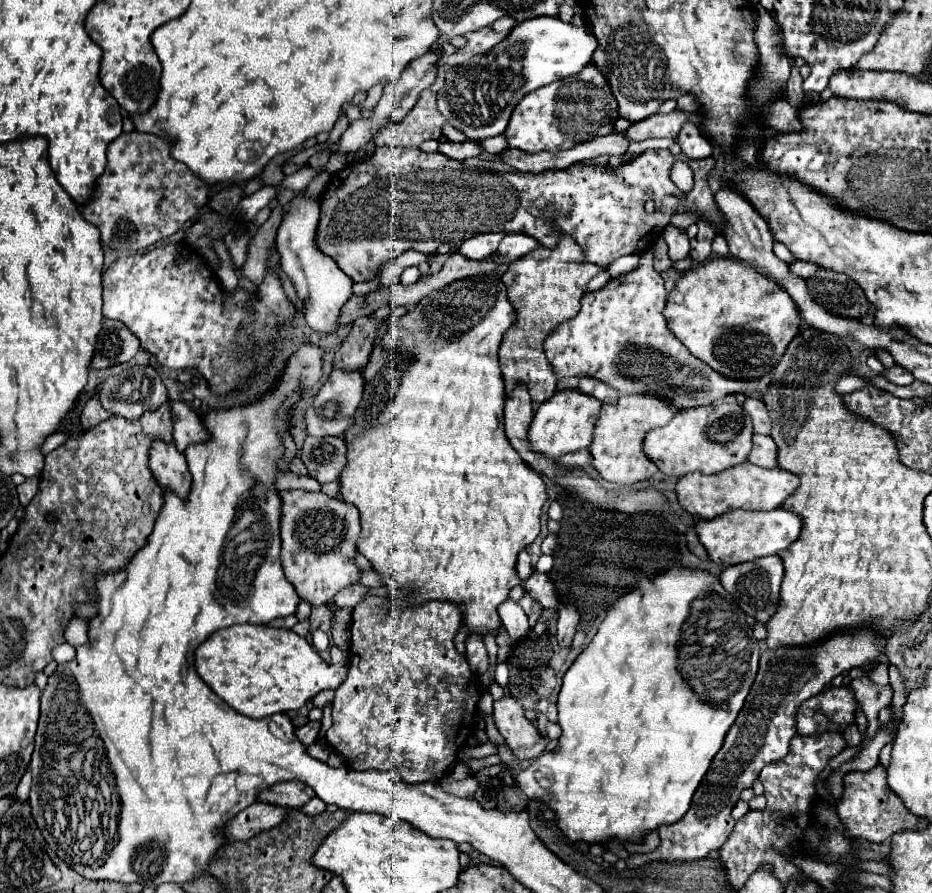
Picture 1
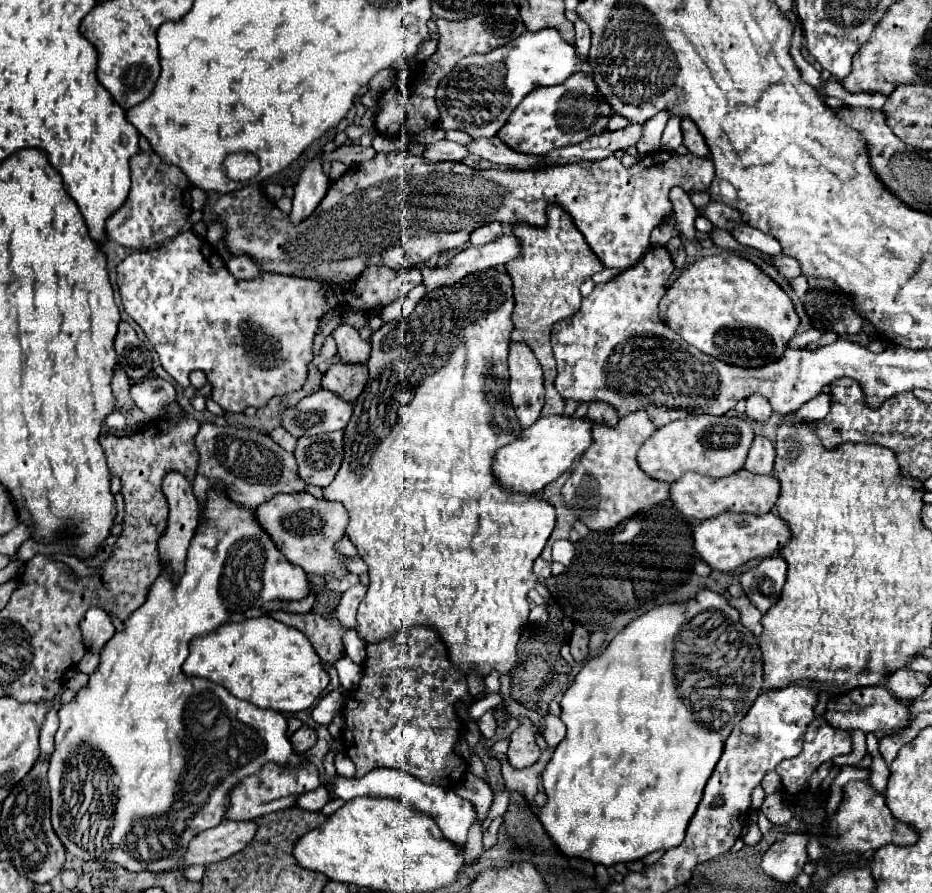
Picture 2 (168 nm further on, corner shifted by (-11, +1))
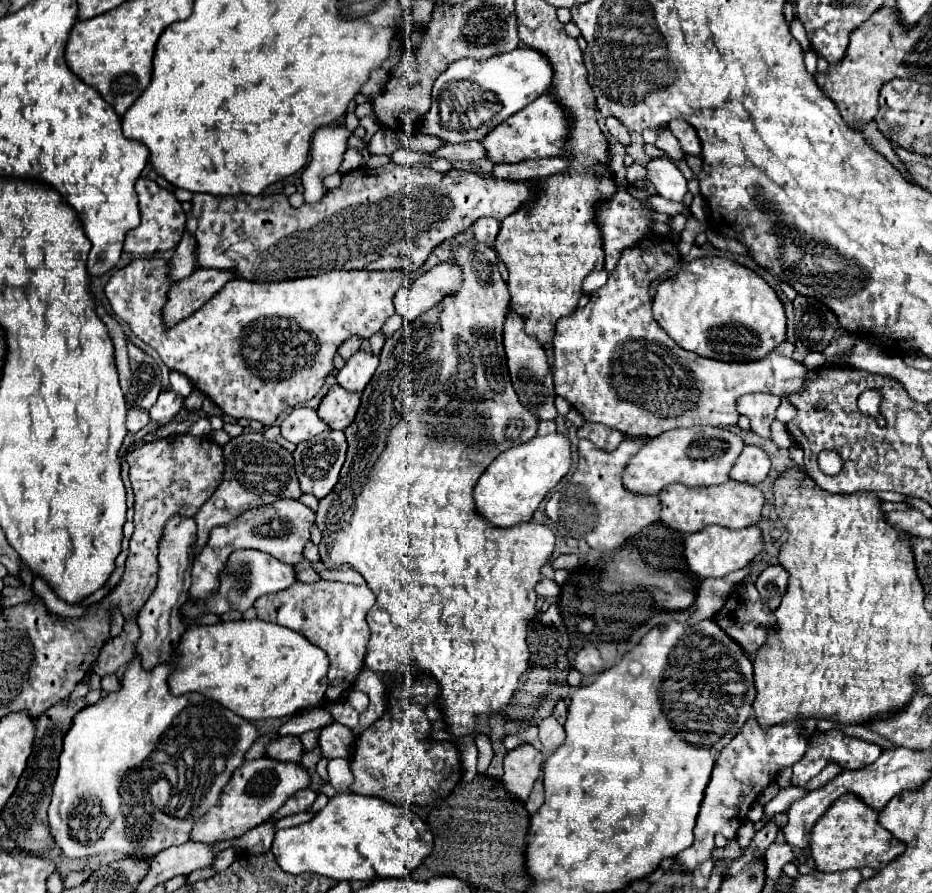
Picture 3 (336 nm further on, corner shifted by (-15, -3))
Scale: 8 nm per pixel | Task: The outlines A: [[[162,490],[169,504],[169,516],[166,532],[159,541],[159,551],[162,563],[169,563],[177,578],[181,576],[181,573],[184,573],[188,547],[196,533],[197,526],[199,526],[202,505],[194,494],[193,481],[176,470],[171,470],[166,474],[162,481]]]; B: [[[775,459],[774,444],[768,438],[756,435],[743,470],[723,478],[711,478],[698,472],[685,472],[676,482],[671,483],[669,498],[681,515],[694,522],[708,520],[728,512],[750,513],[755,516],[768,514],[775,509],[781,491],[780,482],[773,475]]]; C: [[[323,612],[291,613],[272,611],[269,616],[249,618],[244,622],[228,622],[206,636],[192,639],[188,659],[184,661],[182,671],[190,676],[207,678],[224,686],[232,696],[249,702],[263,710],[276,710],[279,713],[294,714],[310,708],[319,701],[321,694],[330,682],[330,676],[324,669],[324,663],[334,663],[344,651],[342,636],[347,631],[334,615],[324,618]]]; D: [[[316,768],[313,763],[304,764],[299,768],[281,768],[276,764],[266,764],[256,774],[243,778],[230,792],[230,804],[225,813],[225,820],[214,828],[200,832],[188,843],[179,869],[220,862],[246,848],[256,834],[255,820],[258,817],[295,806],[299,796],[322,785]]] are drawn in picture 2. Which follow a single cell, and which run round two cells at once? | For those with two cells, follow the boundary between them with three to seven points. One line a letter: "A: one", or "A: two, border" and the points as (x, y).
A: one
B: two, border (744, 469), (754, 473), (772, 475)
C: two, border (270, 616), (297, 627), (307, 638), (323, 663)
D: two, border (225, 819), (240, 820), (254, 820)

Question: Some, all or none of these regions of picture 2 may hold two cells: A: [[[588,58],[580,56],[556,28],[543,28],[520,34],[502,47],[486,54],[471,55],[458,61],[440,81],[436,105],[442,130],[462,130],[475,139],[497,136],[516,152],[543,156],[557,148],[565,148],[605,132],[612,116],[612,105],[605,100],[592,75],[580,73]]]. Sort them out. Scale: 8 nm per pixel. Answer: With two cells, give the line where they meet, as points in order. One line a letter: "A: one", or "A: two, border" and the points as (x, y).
A: two, border (579, 72), (561, 83), (538, 86), (530, 91), (507, 117), (497, 135)

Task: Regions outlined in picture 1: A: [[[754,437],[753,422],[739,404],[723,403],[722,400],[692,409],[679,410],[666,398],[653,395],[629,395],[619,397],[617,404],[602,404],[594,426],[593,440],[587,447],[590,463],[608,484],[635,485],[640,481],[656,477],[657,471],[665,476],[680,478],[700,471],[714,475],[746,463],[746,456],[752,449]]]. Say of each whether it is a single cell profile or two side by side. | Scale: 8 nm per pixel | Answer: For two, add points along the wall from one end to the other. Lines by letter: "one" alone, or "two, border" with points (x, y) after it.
A: two, border (679, 412), (664, 425), (652, 428), (642, 438), (642, 452), (658, 469)

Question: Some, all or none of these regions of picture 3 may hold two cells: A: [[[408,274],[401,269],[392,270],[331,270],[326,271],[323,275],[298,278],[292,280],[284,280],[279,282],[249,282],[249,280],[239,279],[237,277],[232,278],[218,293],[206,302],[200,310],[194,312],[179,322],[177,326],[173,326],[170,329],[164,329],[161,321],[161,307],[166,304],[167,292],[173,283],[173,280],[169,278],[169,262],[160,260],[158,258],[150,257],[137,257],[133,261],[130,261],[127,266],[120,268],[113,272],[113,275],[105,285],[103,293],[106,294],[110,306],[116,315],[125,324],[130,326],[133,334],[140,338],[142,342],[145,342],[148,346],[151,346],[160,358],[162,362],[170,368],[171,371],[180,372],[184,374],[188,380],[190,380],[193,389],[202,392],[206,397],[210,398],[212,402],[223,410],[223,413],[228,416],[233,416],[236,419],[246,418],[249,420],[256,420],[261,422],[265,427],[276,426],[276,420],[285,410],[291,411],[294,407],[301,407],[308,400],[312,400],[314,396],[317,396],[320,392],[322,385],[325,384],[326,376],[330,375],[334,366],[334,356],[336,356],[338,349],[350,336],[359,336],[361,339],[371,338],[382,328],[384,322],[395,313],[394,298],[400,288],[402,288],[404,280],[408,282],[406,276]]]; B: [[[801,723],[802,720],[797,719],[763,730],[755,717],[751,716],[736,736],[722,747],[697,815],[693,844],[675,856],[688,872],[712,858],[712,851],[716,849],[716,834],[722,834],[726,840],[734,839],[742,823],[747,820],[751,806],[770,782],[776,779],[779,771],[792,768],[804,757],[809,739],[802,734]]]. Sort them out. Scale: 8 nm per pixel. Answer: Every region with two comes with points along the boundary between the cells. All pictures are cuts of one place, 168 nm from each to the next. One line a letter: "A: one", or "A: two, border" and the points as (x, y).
A: one
B: one

